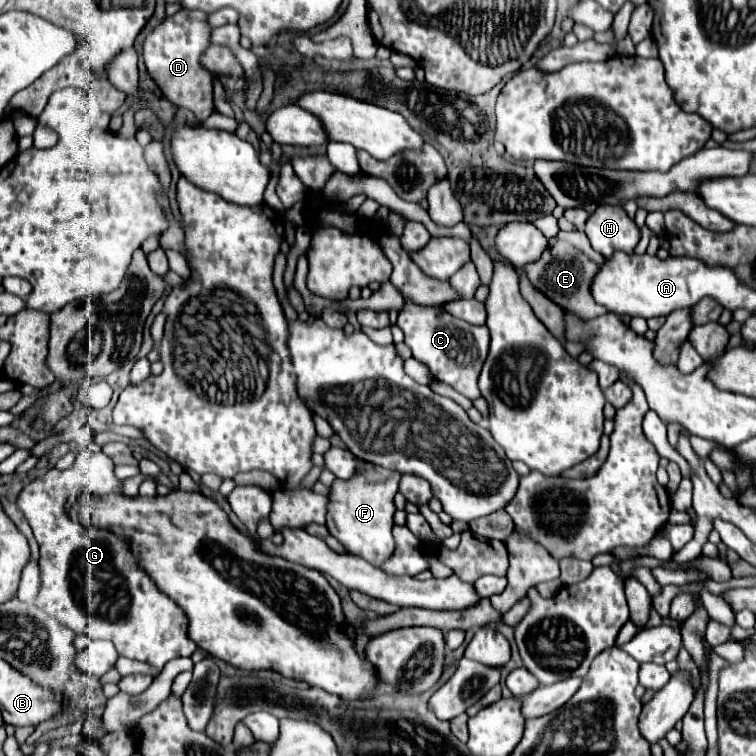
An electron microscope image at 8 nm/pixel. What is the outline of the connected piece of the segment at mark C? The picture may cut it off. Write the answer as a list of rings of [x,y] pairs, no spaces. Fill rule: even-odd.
[[[406,303],[404,311],[398,315],[398,327],[404,331],[404,343],[410,347],[412,357],[424,363],[434,379],[448,383],[458,393],[466,395],[470,401],[480,397],[478,375],[488,355],[490,333],[486,327],[476,327],[460,321],[446,313],[442,307],[424,307]]]

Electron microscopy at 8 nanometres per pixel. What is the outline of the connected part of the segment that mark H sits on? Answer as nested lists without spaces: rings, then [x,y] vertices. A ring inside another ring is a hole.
[[[600,205],[586,221],[586,235],[592,247],[610,257],[614,251],[632,253],[638,245],[642,231],[618,205]]]

